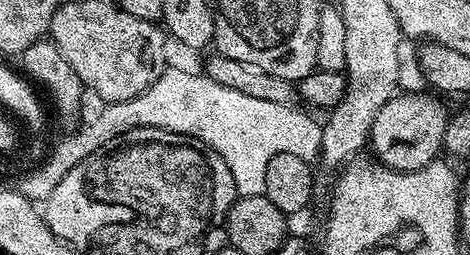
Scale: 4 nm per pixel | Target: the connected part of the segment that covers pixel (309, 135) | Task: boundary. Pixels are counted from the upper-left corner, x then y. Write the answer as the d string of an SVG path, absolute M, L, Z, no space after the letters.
M168 67L144 93L133 99L113 101L111 105L107 113L91 125L91 137L87 137L87 145L91 145L96 153L134 129L164 129L193 137L225 159L225 167L229 167L233 175L239 197L263 196L265 171L273 155L288 153L297 155L297 159L314 162L321 151L323 126L310 117L310 112L295 109L294 104L253 99L253 95L244 95L231 87L221 87L221 83L213 83L213 79L202 72L190 73L187 69Z

